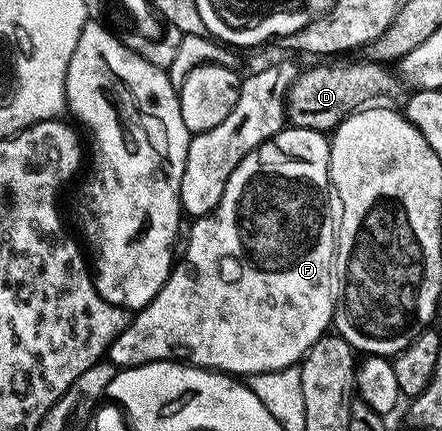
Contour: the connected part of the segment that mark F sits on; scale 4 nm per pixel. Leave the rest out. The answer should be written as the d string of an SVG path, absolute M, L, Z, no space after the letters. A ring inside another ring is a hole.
M286 127L280 129L271 141L265 141L242 159L239 167L231 171L231 179L227 179L227 187L223 191L223 199L219 199L212 214L193 221L189 245L183 249L183 255L189 260L185 277L180 277L180 272L177 271L170 273L169 280L163 283L155 299L151 299L149 305L136 310L132 314L129 326L111 343L107 357L118 370L134 369L136 365L150 365L153 361L176 359L181 363L200 365L206 369L215 369L230 375L270 373L285 369L289 365L297 365L308 353L310 347L330 332L333 314L337 312L339 304L339 262L337 260L339 206L329 178L329 142L330 138L322 130Z

